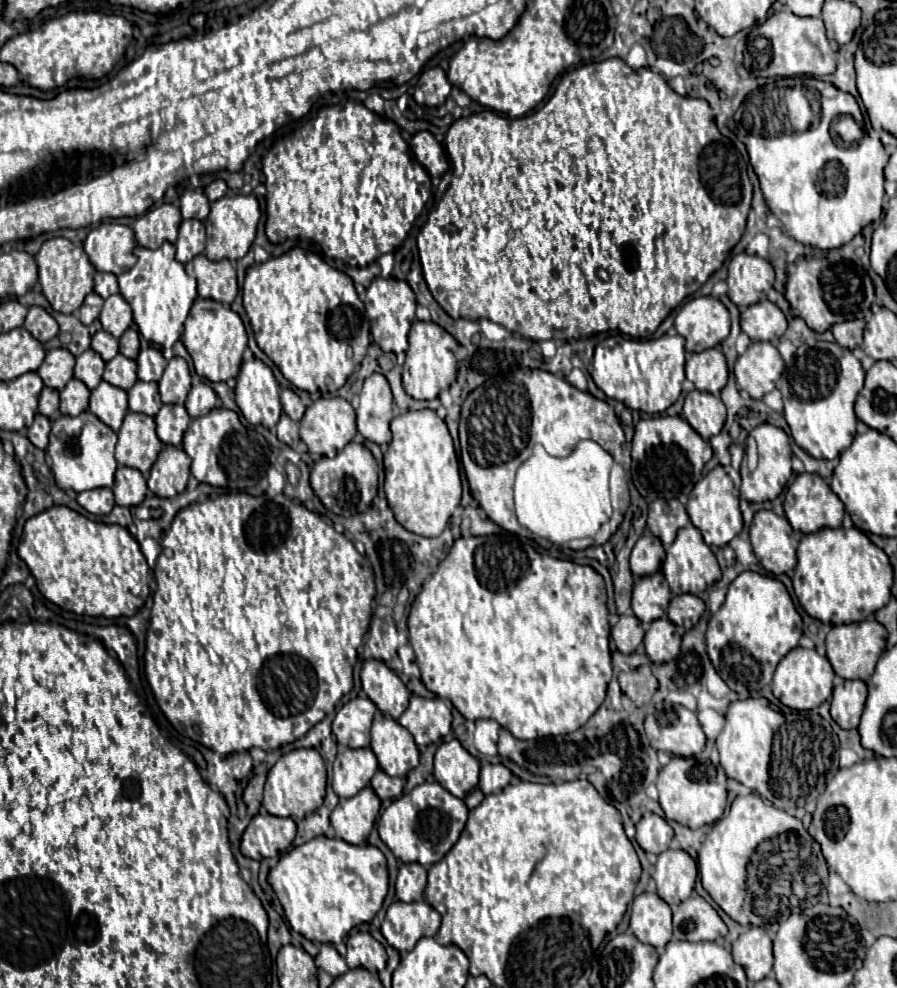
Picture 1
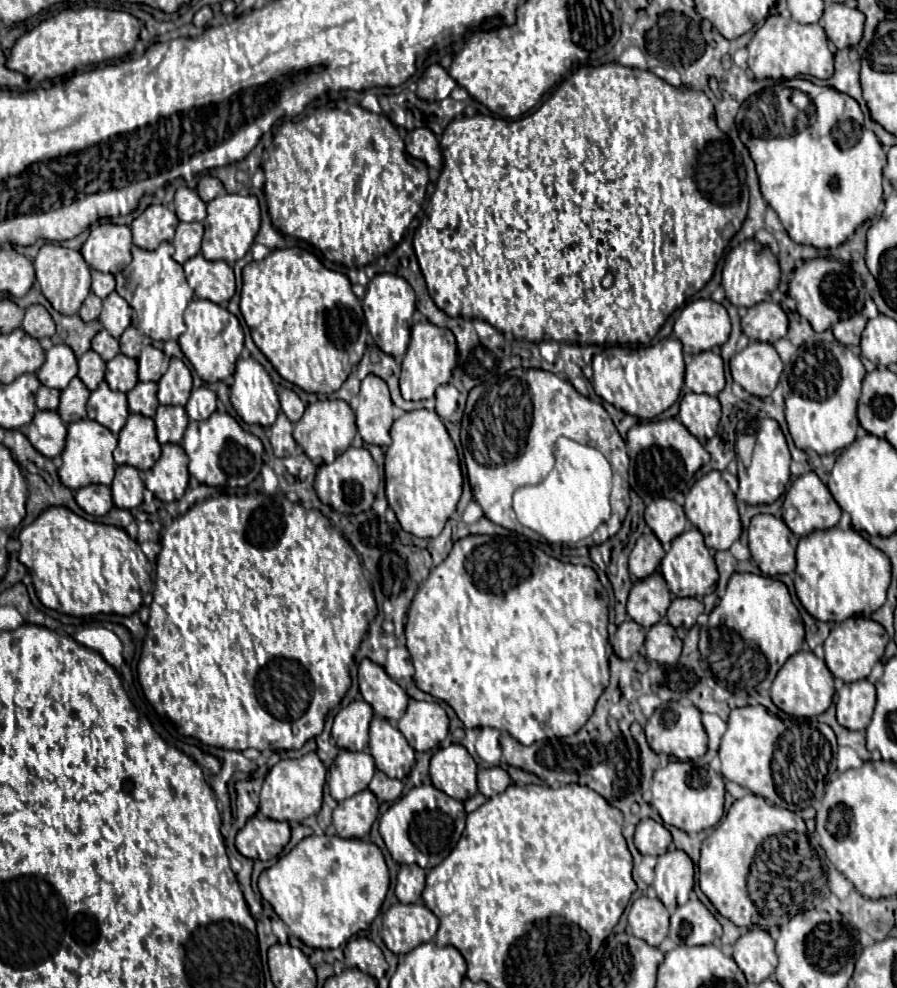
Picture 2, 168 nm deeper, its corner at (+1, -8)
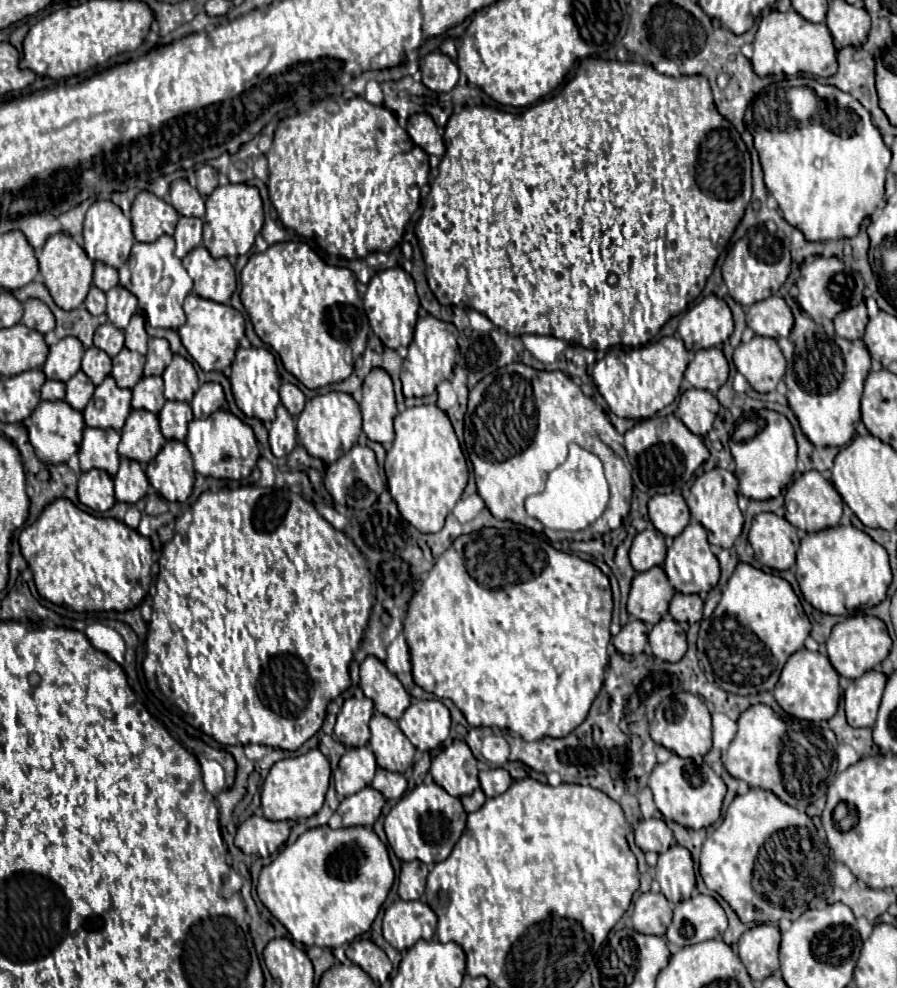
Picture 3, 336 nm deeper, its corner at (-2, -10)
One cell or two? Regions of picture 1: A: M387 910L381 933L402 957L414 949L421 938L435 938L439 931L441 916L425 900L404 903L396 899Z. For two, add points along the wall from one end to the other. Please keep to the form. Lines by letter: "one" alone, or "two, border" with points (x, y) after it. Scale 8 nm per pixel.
A: one

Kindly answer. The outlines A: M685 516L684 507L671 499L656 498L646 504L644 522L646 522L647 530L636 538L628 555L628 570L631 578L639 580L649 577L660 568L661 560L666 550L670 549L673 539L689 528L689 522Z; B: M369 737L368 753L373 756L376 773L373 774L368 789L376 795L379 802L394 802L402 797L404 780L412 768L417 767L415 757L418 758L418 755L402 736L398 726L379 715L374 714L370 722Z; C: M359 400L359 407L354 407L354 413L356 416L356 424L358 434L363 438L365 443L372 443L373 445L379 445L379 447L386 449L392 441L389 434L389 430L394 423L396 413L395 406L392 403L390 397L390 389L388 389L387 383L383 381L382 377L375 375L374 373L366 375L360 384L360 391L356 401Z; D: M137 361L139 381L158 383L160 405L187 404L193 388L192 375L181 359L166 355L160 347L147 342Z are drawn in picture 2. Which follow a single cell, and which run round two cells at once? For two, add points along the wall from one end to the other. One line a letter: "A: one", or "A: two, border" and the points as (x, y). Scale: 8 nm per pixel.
A: two, border (647, 529), (651, 531), (665, 550)
B: two, border (376, 770), (380, 770), (386, 776), (399, 778), (403, 781)
C: one
D: two, border (171, 355), (167, 367), (158, 379), (158, 382)

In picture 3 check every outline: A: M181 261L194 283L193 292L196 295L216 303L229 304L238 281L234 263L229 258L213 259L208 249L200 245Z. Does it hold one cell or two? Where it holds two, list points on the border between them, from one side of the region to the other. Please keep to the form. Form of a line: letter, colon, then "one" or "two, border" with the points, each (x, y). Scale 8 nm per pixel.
A: one

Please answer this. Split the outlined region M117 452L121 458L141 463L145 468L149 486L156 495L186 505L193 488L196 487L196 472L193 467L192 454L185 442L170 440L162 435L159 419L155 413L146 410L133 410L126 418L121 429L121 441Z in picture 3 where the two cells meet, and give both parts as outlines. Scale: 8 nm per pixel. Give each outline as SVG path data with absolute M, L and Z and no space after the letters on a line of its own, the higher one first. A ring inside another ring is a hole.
M133 410L121 429L117 452L121 458L136 461L145 467L156 458L166 441L155 413Z
M167 440L156 458L144 468L150 489L156 489L156 495L170 504L178 501L186 505L197 483L192 454L185 442Z

